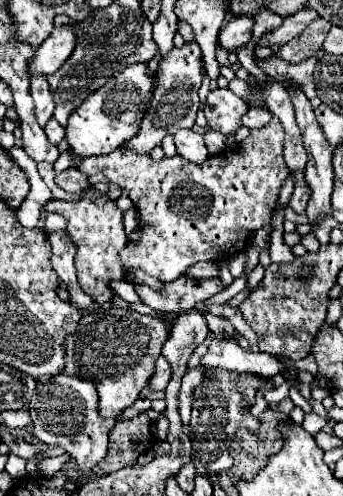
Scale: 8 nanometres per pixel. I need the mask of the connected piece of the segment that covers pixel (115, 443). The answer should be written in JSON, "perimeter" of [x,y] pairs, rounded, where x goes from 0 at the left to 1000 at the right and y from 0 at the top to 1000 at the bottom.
{"perimeter":[[[426,835],[397,843],[344,843],[321,875],[315,915],[268,944],[268,960],[309,960],[367,940],[391,940],[397,923],[455,895],[443,847]]]}

